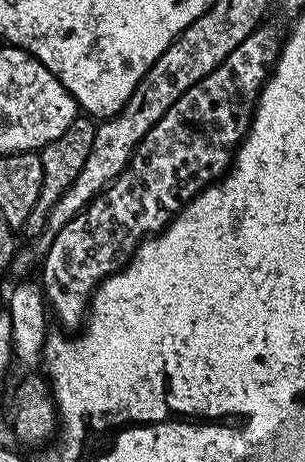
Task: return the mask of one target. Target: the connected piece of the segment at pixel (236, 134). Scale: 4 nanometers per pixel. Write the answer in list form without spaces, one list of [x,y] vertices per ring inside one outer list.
[[[270,24],[258,26],[253,33],[245,36],[245,40],[241,40],[241,44],[237,44],[237,48],[233,48],[233,52],[229,52],[229,56],[225,56],[225,60],[221,60],[221,64],[217,64],[217,68],[213,68],[209,76],[193,84],[193,88],[182,94],[177,104],[173,104],[173,108],[169,108],[169,112],[165,112],[165,116],[161,116],[161,120],[153,124],[151,131],[137,144],[119,177],[102,194],[91,199],[83,213],[69,220],[69,224],[65,224],[65,228],[61,228],[61,232],[56,234],[53,244],[41,258],[43,296],[54,321],[56,318],[63,326],[78,327],[84,321],[91,295],[99,283],[105,281],[110,274],[122,270],[144,238],[150,238],[170,224],[172,215],[167,214],[167,210],[182,210],[206,186],[220,181],[230,170],[233,155],[255,117],[259,94],[263,91],[267,77],[275,69],[279,51],[283,49],[284,37],[284,27],[282,30],[281,27]]]

